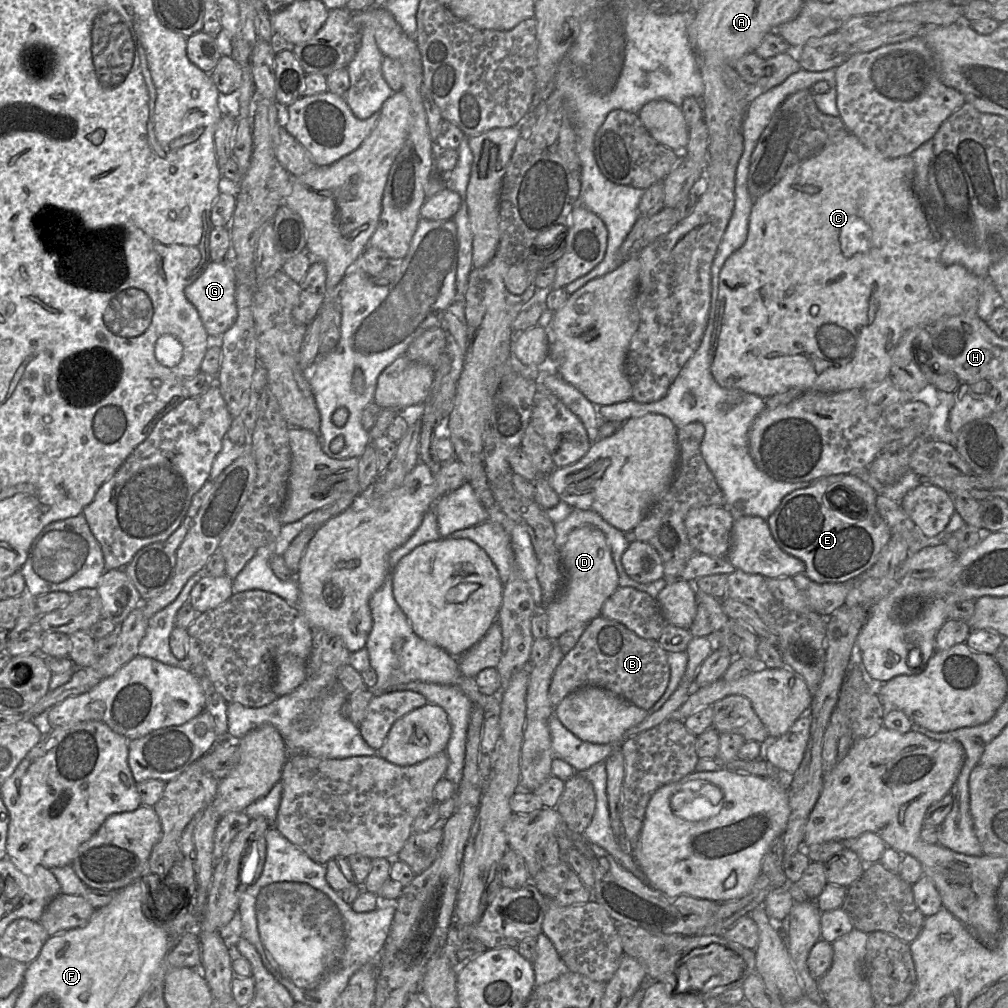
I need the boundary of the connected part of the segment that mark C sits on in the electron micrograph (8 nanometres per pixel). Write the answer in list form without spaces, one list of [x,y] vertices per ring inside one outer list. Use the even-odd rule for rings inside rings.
[[[849,133],[841,141],[789,167],[773,188],[753,201],[746,240],[727,258],[719,275],[718,318],[710,354],[711,374],[718,385],[763,399],[792,388],[824,393],[864,390],[890,376],[893,351],[909,329],[929,327],[943,318],[964,313],[977,313],[986,322],[987,317],[1000,303],[997,288],[989,277],[980,278],[960,264],[946,265],[941,262],[940,254],[947,243],[945,228],[916,194],[914,178],[915,163],[911,156],[881,156]]]

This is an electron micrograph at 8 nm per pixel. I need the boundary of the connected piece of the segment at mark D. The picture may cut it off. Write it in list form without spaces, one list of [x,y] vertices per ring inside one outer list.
[[[588,524],[573,529],[560,550],[560,559],[565,575],[565,583],[557,598],[545,608],[548,622],[547,637],[551,640],[556,640],[564,632],[582,624],[589,624],[589,622],[600,615],[601,608],[606,599],[619,587],[618,572],[611,550],[606,542],[605,534],[594,525]]]

